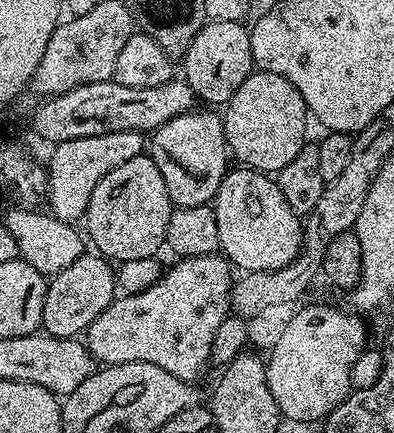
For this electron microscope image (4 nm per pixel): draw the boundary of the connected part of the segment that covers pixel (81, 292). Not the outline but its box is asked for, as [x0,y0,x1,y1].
[42,253,118,339]

